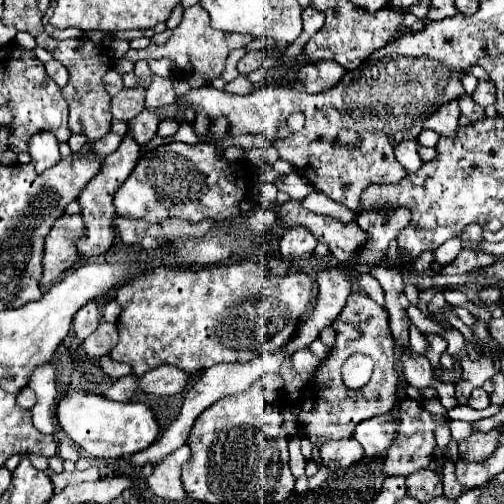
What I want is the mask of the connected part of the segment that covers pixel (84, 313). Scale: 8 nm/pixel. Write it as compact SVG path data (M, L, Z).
M88 303L84 305L84 309L80 309L74 317L74 323L72 323L72 331L74 335L84 341L88 335L92 335L96 331L96 327L100 325L100 311L98 311L98 305L96 303Z

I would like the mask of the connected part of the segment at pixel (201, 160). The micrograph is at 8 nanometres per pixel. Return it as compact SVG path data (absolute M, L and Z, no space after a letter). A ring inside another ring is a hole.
M166 143L152 151L142 151L134 171L126 183L114 195L114 207L118 215L132 219L146 219L148 223L160 223L168 217L184 221L202 221L212 217L224 221L238 215L238 203L244 199L242 187L238 187L232 165L216 153L212 143Z

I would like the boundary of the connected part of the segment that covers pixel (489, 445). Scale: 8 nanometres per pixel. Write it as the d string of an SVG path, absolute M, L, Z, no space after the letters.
M492 429L490 433L472 433L464 443L458 443L458 457L466 461L484 463L484 459L494 451L498 443L498 429Z

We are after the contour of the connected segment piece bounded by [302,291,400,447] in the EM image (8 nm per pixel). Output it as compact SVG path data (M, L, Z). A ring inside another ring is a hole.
M350 293L348 301L342 309L342 313L332 323L336 331L336 345L330 353L330 357L322 363L320 371L316 371L312 379L310 393L304 395L302 407L306 411L304 433L310 437L310 441L318 447L320 443L328 439L348 439L354 431L354 427L370 417L392 413L392 409L398 403L398 383L400 383L400 371L396 367L396 345L388 327L388 313L384 307L376 305L366 293ZM352 353L366 353L374 359L374 373L372 379L358 391L352 391L348 387L340 387L340 365L352 355Z

